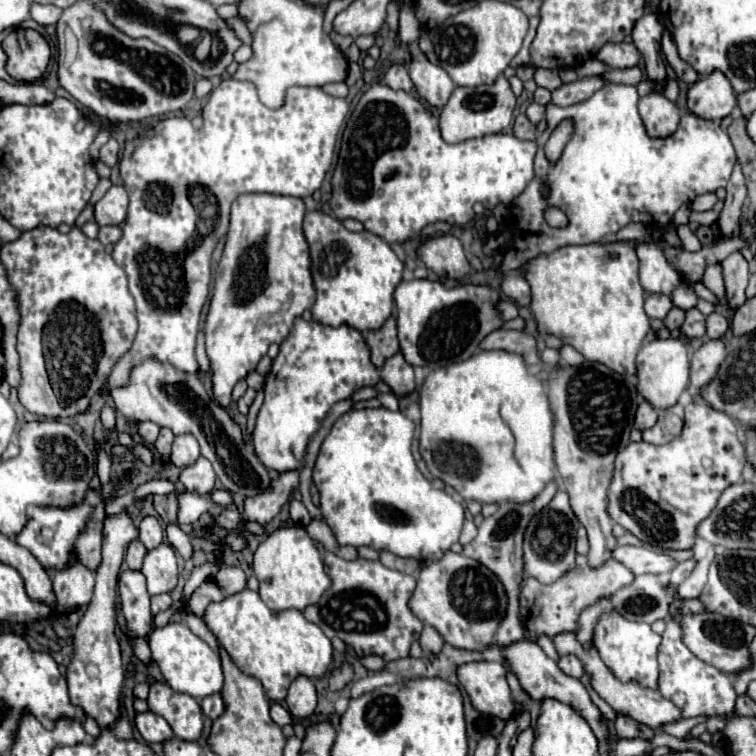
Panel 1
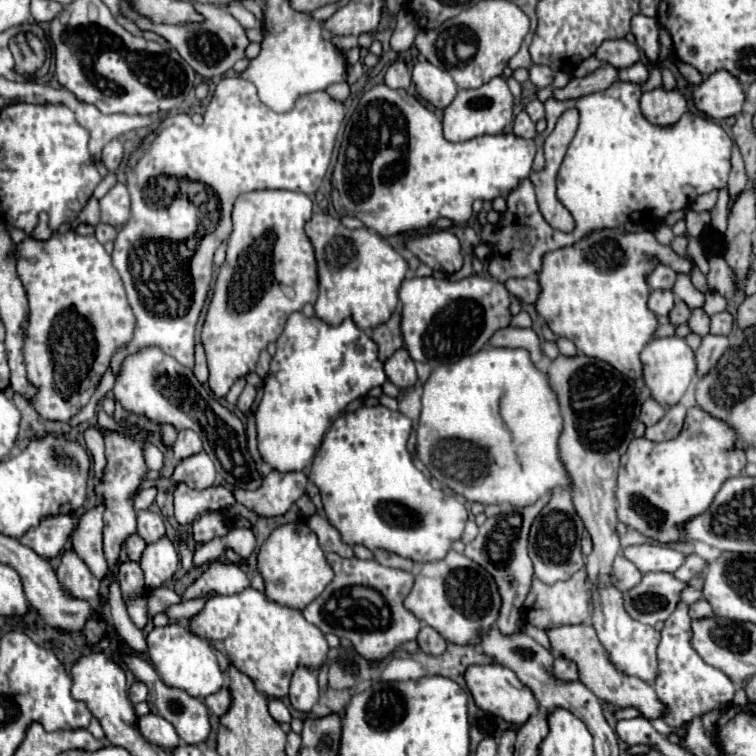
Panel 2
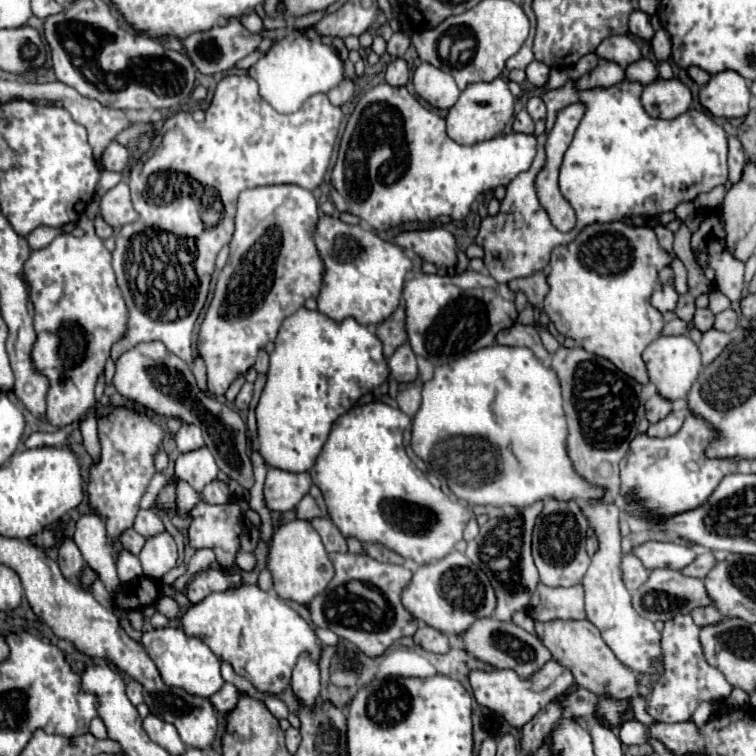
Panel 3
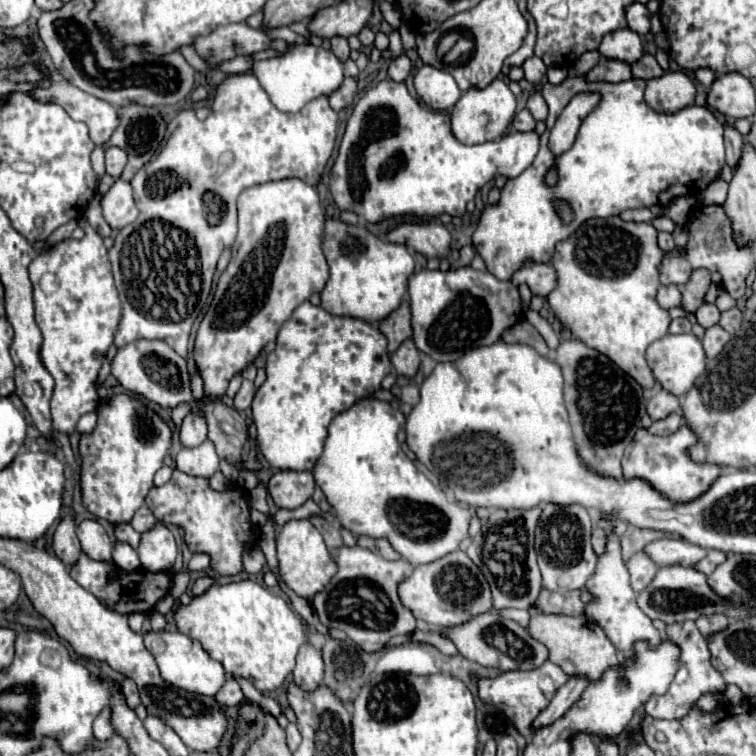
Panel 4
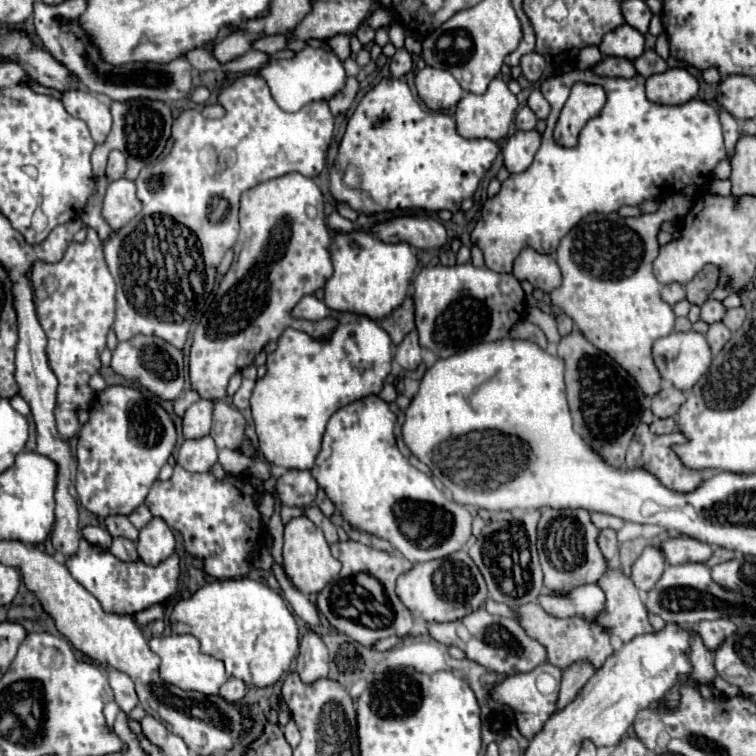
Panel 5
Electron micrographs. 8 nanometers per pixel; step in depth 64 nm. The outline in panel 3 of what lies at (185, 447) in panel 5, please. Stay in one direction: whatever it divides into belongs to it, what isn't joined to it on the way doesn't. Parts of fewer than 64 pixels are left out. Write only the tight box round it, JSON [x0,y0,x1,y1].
[176,446,218,490]

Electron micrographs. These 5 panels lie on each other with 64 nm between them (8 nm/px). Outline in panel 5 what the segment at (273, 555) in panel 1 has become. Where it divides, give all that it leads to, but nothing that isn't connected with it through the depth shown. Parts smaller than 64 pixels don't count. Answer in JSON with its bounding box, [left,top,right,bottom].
[284,516,340,594]

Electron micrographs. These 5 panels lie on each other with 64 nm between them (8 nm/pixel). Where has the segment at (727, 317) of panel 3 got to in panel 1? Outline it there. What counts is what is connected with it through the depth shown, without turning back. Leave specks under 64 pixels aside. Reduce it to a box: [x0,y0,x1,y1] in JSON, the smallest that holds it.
[706,312,730,338]

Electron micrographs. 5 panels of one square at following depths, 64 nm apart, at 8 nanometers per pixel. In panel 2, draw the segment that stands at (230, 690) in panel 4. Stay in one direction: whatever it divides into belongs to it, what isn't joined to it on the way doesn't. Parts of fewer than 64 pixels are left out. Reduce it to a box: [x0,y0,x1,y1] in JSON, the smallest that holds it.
[204,686,232,716]

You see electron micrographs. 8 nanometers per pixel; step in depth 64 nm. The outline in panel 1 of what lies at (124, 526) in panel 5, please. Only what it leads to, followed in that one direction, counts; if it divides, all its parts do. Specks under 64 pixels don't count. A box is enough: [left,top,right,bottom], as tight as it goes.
[126,540,146,570]

